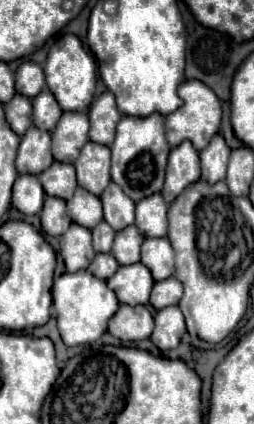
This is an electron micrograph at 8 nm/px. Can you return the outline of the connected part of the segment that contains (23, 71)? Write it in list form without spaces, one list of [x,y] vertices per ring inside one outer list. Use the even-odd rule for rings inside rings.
[[[22,62],[16,70],[16,92],[34,98],[44,88],[44,74],[42,66],[36,62]]]

